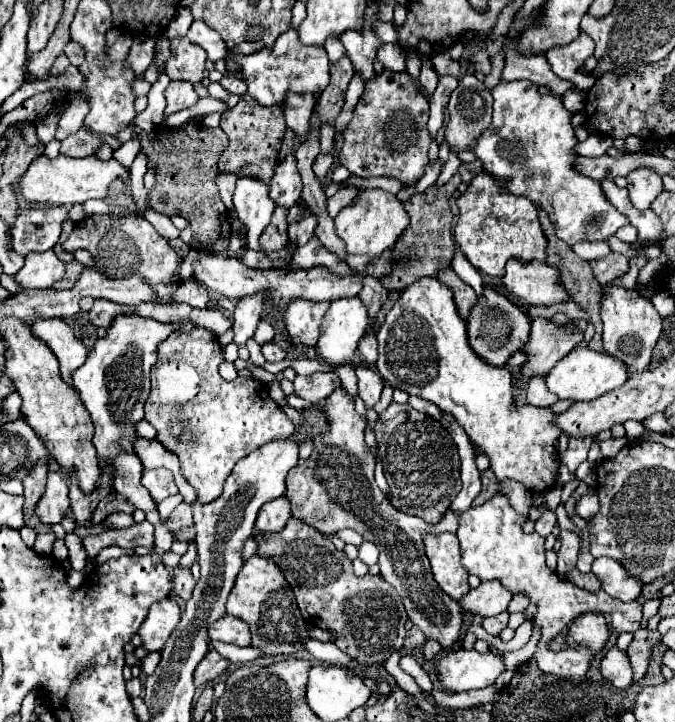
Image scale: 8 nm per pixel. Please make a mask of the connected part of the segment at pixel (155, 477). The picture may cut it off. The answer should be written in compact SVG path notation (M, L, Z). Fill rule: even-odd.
M160 468L160 470L144 470L142 484L148 488L148 492L152 494L152 498L156 502L162 502L168 496L178 494L178 488L174 484L172 474L168 470L164 470L164 468Z

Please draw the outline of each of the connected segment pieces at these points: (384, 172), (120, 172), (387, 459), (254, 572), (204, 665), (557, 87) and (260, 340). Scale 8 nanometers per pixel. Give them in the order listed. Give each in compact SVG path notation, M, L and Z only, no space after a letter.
M384 70L372 82L366 84L364 94L360 96L352 120L344 130L344 146L338 154L342 166L346 166L354 176L388 176L400 180L404 186L416 184L424 168L428 164L428 148L430 148L430 132L428 132L428 98L420 90L420 86L406 72Z
M44 154L36 156L24 176L18 182L18 194L36 204L54 204L54 206L72 206L72 204L82 204L90 198L104 198L106 188L114 178L124 178L126 184L130 180L128 170L116 162L114 158L108 162L98 160L96 156L86 156L86 158L70 158L70 156L58 156L54 160L46 158Z
M396 402L380 414L374 434L378 454L384 462L384 476L390 486L390 502L404 514L414 514L428 524L438 524L462 488L458 450L450 434L434 418L416 412L410 404Z
M252 556L244 562L226 600L226 614L248 622L252 630L252 648L258 648L262 658L300 654L306 650L306 642L310 640L310 626L298 610L290 584L268 558Z
M210 650L204 660L196 666L196 674L194 674L194 686L202 686L206 682L212 682L214 678L218 678L226 668L228 668L228 660L224 660L216 650Z
M514 50L505 51L505 65L501 78L506 81L526 78L538 86L548 86L554 94L564 94L566 90L574 88L570 82L560 80L554 72L550 62L544 56L522 56Z
M261 320L253 339L260 345L270 342L275 335L275 329L268 320Z

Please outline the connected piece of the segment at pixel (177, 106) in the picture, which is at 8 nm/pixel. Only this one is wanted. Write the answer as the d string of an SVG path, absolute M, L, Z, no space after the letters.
M172 80L170 86L166 88L166 116L174 114L178 110L186 110L192 108L198 102L198 94L194 92L194 86L190 82L176 82Z

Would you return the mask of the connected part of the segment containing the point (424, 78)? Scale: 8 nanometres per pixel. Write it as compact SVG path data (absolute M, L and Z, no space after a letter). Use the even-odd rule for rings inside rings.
M422 58L422 72L420 72L418 82L420 82L420 86L424 88L424 92L426 92L428 96L434 94L436 84L438 84L438 76L436 76L436 72L434 72L434 68L432 68L432 62L430 62L428 58Z

